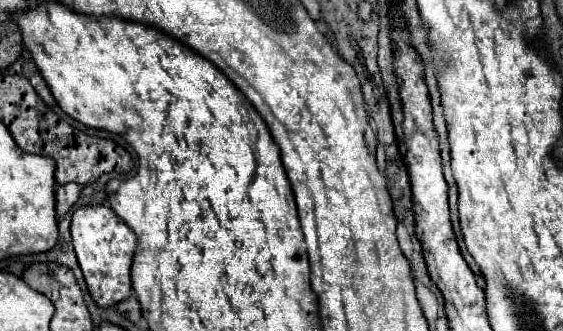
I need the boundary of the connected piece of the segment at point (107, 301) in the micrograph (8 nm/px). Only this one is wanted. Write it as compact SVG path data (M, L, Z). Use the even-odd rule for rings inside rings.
M86 205L78 207L72 215L72 243L84 273L88 291L100 307L112 307L132 295L130 267L136 251L134 231L110 209L104 205Z

